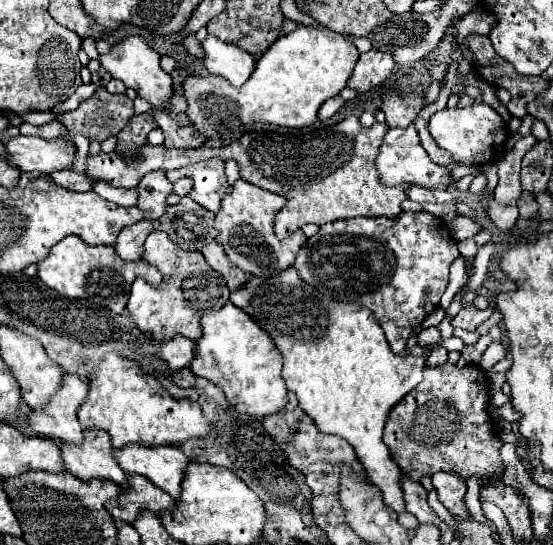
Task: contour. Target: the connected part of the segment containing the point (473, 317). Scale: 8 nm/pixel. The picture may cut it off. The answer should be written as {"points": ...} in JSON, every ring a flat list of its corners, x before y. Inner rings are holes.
{"points":[[466,304,462,306,462,310,458,312,458,316,452,320,452,326,460,326,466,330,476,330,480,324,484,324,490,316,494,314,494,308,486,308,480,310,474,304]]}

